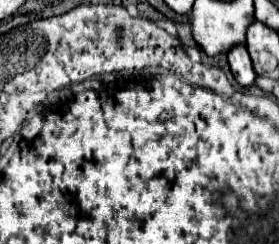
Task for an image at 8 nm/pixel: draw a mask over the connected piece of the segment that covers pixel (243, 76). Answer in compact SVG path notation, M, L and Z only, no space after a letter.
M236 45L236 49L228 51L228 63L230 63L230 71L234 75L234 79L240 85L250 85L254 83L254 69L252 69L252 61L250 55L246 51L246 45Z

